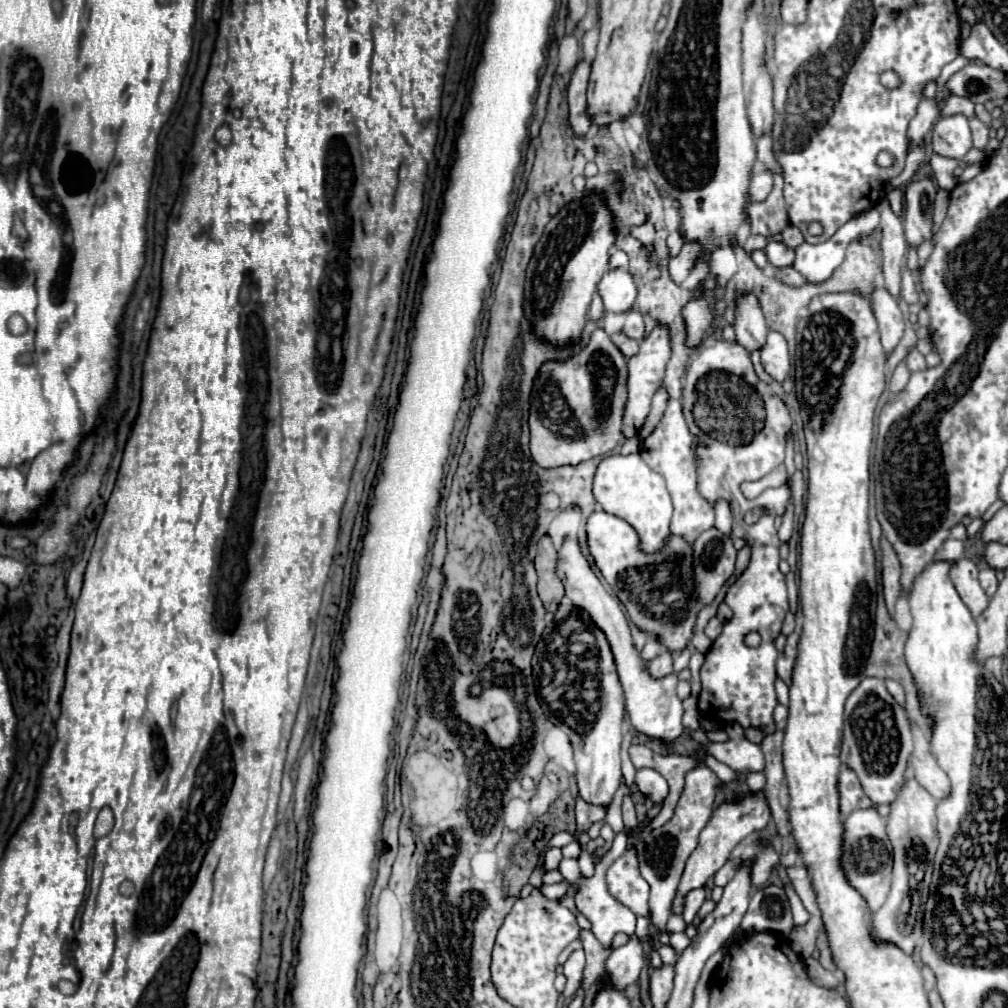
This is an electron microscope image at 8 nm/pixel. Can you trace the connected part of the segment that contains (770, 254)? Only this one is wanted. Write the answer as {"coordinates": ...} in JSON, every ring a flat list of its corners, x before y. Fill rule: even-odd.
{"coordinates":[[772,241,772,243,768,243,764,247,764,255,768,257,768,261,774,267,788,267,794,261,794,251,788,249,788,247,784,247,782,243,776,243,776,241]]}

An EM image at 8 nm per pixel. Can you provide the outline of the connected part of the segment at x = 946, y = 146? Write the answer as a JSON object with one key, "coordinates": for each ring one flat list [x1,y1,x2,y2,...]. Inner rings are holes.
{"coordinates":[[964,115,940,117,932,129,932,149,942,157,962,159,972,147,972,133]]}

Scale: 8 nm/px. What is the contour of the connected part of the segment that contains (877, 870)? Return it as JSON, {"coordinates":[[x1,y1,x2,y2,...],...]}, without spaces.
{"coordinates":[[874,807,856,809,844,819,844,871,852,887,868,901,870,911,880,909,890,893,892,875,892,845,886,837,886,819]]}

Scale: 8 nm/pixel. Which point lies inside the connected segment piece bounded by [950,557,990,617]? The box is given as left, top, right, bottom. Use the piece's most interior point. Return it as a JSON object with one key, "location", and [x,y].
{"location":[964,574]}

